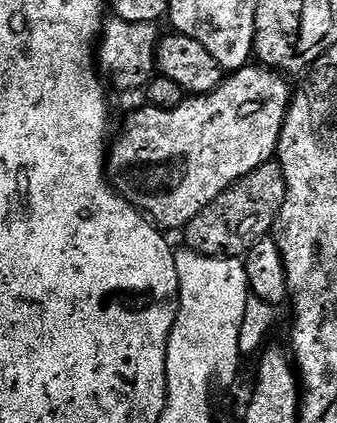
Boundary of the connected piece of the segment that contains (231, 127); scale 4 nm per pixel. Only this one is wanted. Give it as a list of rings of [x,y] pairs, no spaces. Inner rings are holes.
[[[247,66],[227,75],[215,92],[204,97],[186,98],[171,112],[146,108],[136,113],[127,122],[122,140],[116,141],[114,148],[112,144],[109,163],[126,172],[126,180],[116,184],[118,195],[159,229],[185,229],[217,196],[275,159],[278,139],[282,137],[282,128],[292,105],[292,91],[279,73],[265,66],[254,67]]]

